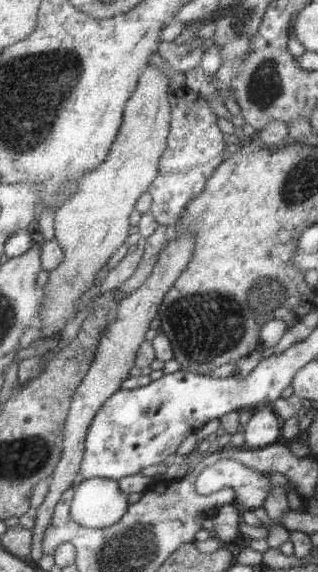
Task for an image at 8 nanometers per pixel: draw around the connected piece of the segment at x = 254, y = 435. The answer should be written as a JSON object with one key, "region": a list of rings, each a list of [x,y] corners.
{"region":[[[269,408],[253,410],[251,417],[244,426],[245,449],[256,449],[271,442],[282,441],[280,428],[283,420]]]}

